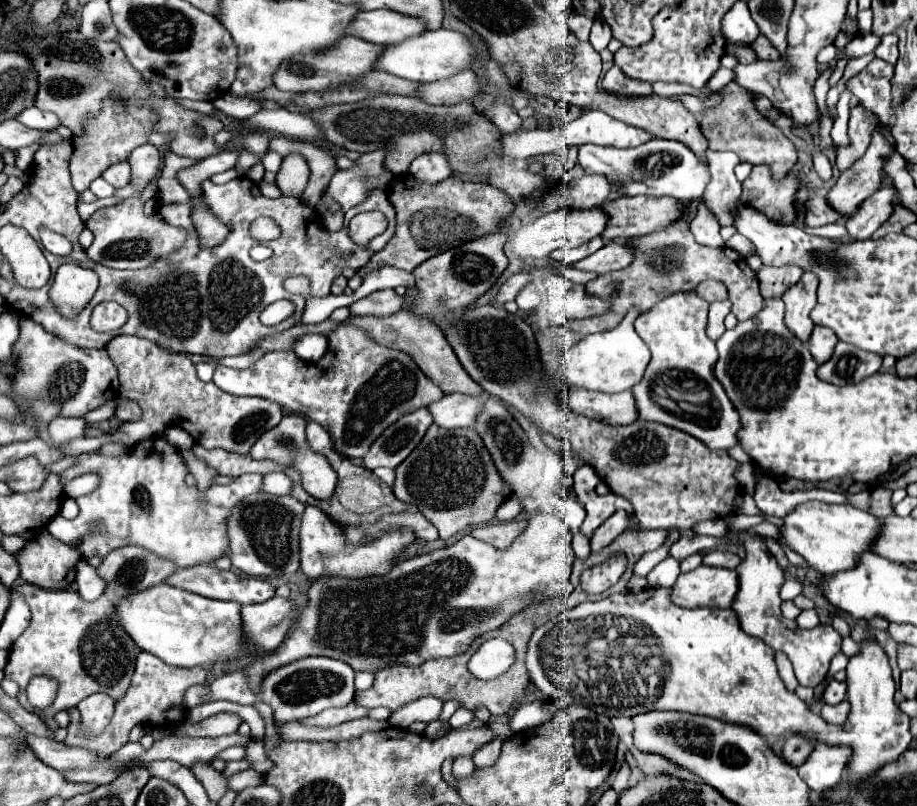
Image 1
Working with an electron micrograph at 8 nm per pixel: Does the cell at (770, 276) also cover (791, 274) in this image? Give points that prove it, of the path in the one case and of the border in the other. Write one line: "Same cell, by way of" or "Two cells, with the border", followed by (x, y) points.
Same cell, by way of (780, 273)

